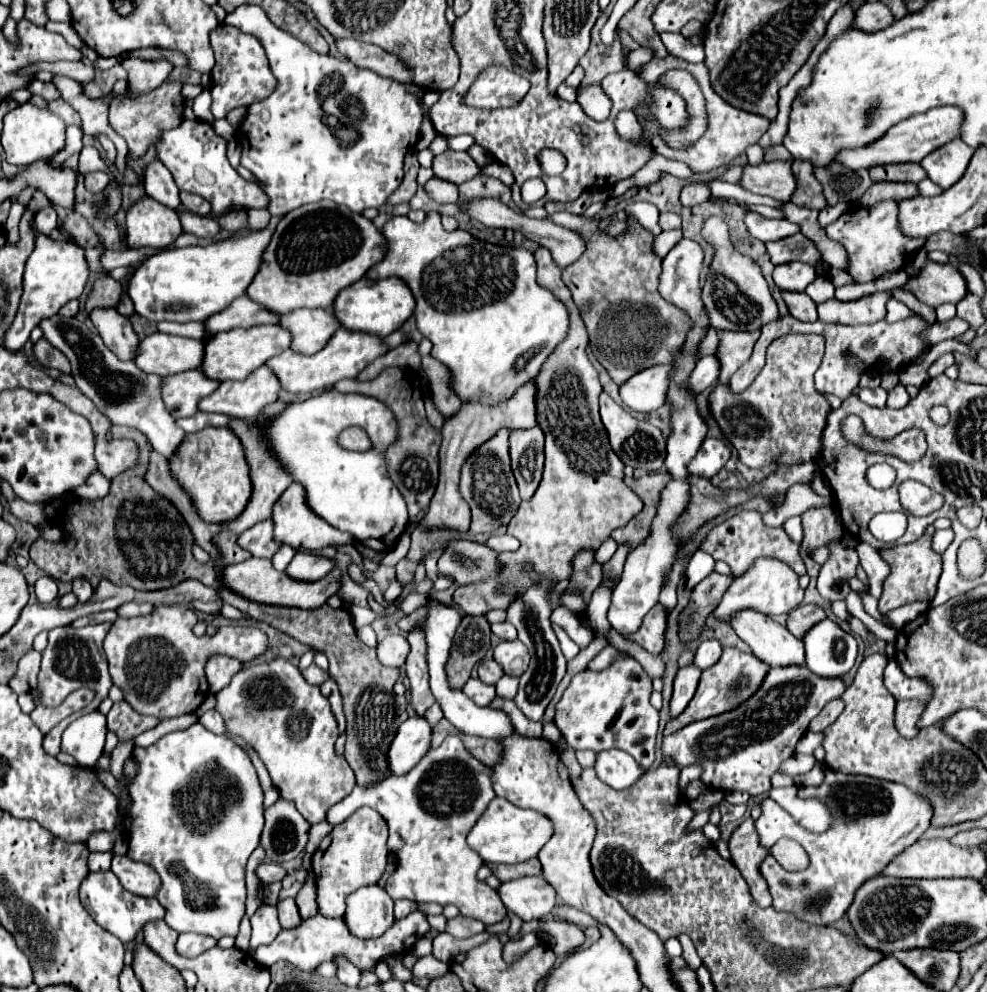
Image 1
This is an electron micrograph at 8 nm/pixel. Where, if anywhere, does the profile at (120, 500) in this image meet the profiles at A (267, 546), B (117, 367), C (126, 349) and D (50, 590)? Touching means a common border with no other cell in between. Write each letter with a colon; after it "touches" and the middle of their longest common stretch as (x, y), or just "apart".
A: touches (242, 548)
B: touches (137, 429)
C: apart
D: touches (51, 577)

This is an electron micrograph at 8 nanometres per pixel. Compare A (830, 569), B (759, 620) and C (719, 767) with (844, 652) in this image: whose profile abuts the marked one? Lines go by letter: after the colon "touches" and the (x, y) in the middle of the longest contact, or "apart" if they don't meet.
A: apart
B: touches (804, 652)
C: touches (822, 676)

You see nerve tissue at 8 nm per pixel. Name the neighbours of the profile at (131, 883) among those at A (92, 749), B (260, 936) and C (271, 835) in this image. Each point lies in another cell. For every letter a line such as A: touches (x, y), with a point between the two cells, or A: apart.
A: apart
B: apart
C: apart

